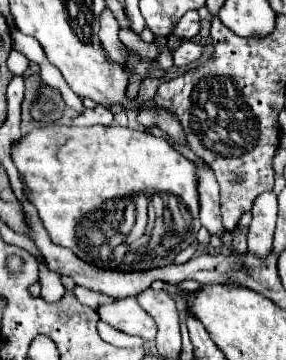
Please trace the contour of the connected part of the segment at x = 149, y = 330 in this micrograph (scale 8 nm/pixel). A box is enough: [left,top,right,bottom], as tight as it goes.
[98,296,156,342]

